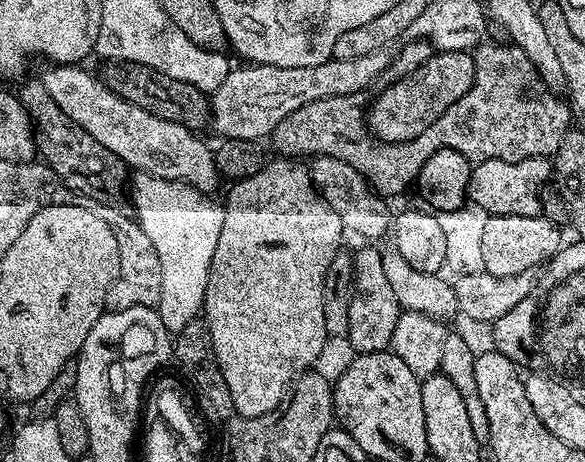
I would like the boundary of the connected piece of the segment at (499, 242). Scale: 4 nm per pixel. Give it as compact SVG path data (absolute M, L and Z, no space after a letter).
M493 214L487 219L482 232L482 259L487 273L504 278L517 276L526 270L534 271L535 266L555 257L564 245L565 239L559 235L560 227L542 216L505 216Z

